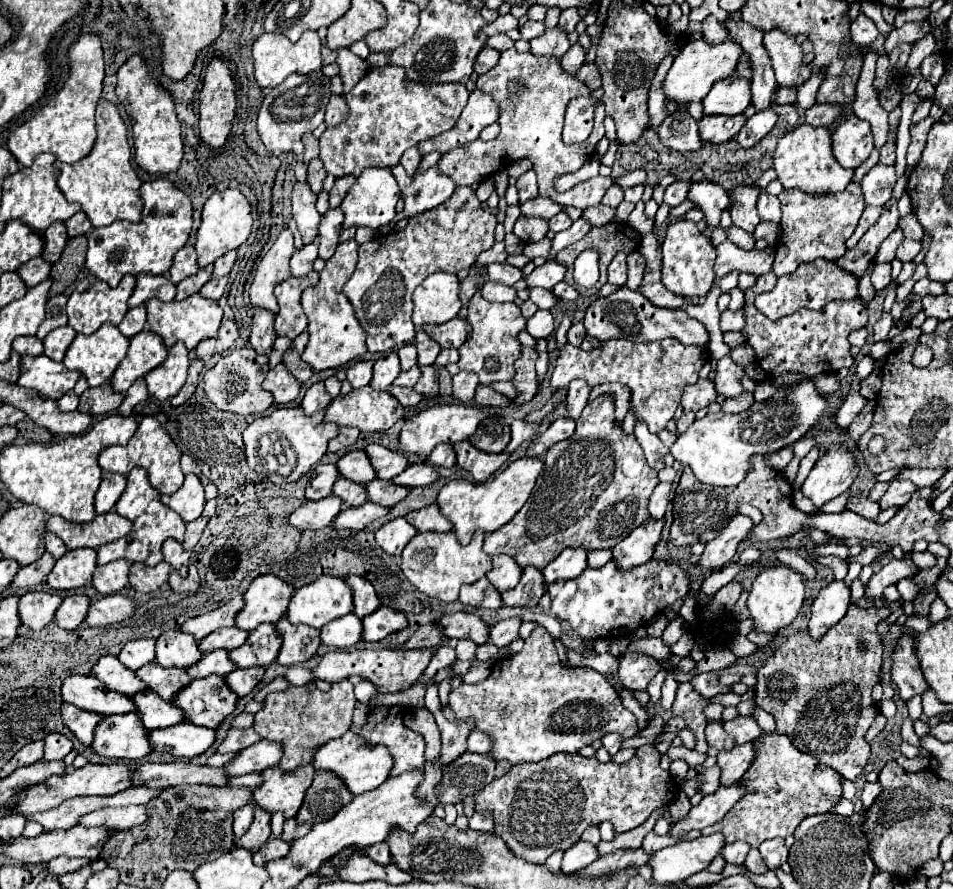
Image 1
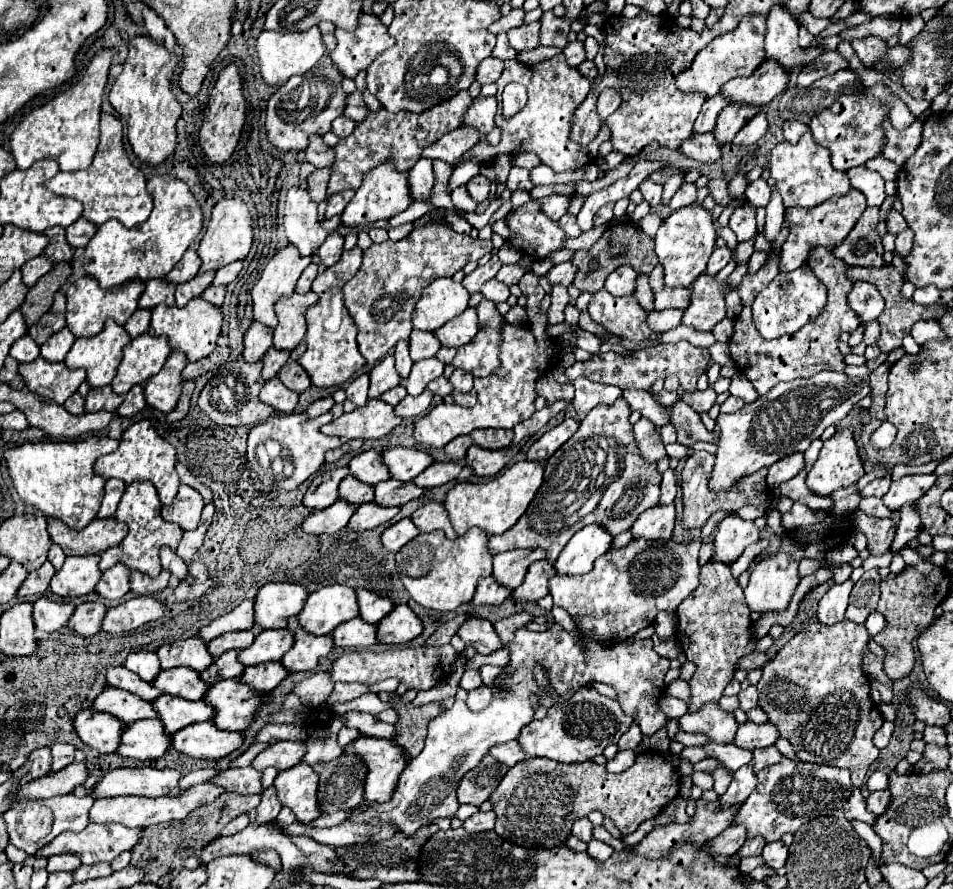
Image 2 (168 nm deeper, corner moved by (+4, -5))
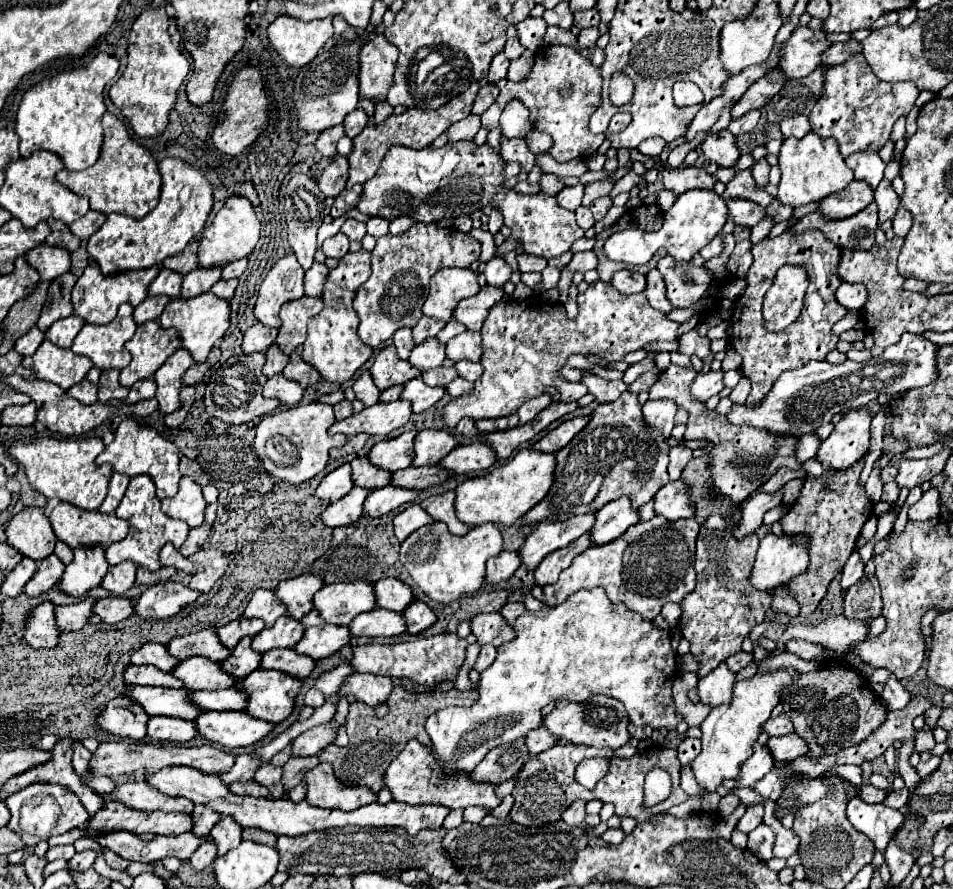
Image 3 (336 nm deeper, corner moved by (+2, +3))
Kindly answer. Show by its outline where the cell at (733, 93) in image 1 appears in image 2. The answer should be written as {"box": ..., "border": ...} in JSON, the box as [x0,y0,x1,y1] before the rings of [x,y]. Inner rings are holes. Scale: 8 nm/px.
{"box":[722,58,790,106],"border":[[[766,58],[762,66],[748,78],[734,78],[722,92],[734,96],[734,102],[764,106],[782,94],[788,86],[790,74],[778,60]]]}

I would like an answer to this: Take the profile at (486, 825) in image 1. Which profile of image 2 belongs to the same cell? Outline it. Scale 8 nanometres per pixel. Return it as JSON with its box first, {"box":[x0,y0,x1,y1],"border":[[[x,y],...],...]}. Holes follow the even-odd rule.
{"box":[464,812,496,832],"border":[[[476,812],[472,814],[470,818],[464,820],[464,828],[468,832],[484,832],[484,830],[492,830],[494,828],[494,820],[496,820],[496,814],[494,812]]]}

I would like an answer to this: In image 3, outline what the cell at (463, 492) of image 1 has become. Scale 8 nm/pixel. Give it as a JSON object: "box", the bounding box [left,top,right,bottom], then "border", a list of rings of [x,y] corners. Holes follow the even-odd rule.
{"box":[456,448,556,526],"border":[[[524,448],[514,458],[510,458],[504,466],[494,468],[490,474],[468,478],[462,484],[458,484],[456,516],[468,526],[478,526],[486,522],[512,526],[518,518],[522,518],[534,504],[538,504],[546,496],[554,480],[554,468],[556,468],[554,454],[544,454]]]}

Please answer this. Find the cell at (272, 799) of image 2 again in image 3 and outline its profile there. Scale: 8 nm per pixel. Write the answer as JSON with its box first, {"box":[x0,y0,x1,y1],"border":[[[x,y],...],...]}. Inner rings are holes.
{"box":[282,756,318,796],"border":[[[316,756],[310,758],[290,758],[284,766],[282,766],[282,780],[284,780],[284,796],[302,782],[302,776],[306,770],[314,768],[318,764]]]}

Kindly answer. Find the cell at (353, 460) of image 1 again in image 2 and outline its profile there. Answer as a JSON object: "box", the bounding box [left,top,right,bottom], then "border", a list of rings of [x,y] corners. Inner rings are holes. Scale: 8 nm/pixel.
{"box":[348,450,390,486],"border":[[[368,450],[368,452],[354,456],[350,460],[348,470],[352,476],[356,476],[358,480],[372,484],[372,486],[376,486],[382,480],[390,480],[390,470],[382,460],[382,452],[378,452],[378,450]]]}

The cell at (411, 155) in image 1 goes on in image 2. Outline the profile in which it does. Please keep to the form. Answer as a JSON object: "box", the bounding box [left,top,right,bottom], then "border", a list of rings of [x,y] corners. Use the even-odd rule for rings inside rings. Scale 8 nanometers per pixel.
{"box":[422,124,486,164],"border":[[[462,124],[462,126],[458,126],[458,130],[454,128],[452,132],[442,136],[438,142],[426,146],[422,156],[432,158],[432,160],[440,158],[440,160],[444,160],[448,164],[454,164],[456,160],[460,160],[468,152],[468,148],[472,148],[482,138],[486,138],[486,136],[480,134],[478,130],[474,130],[472,126]]]}

